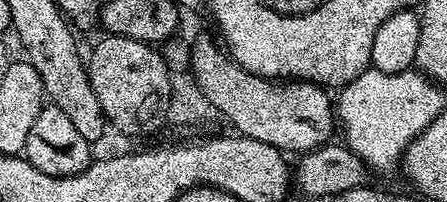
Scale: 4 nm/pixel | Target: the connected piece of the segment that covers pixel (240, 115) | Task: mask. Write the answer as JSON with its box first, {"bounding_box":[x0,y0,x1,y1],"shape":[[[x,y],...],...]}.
{"bounding_box":[191,36,335,154],"shape":[[[209,36],[192,41],[191,77],[212,107],[221,111],[240,135],[267,142],[289,154],[310,152],[334,139],[335,108],[322,85],[308,80],[274,82],[257,76],[226,55],[222,45]]]}

